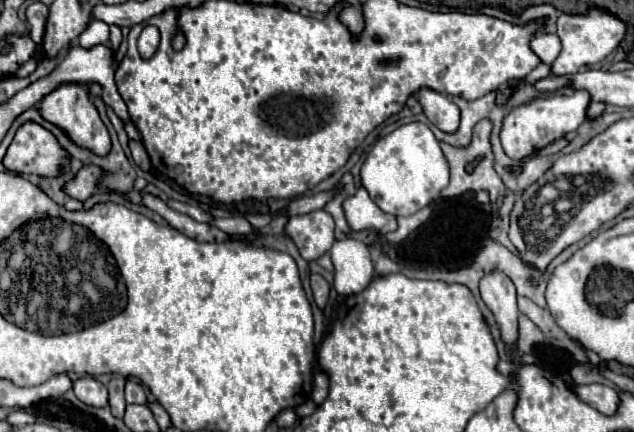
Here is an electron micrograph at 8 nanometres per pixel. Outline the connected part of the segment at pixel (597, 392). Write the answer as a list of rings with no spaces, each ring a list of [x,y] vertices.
[[[582,384],[574,386],[574,394],[586,402],[588,406],[596,408],[598,412],[610,416],[618,408],[618,390],[604,386],[604,384]]]

